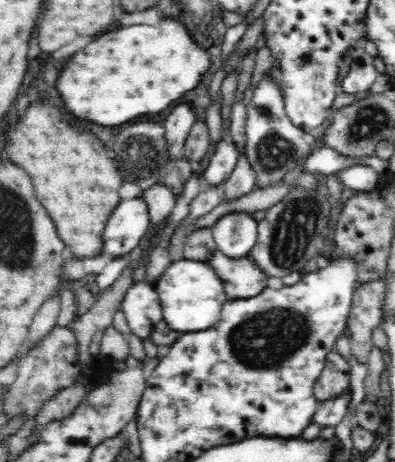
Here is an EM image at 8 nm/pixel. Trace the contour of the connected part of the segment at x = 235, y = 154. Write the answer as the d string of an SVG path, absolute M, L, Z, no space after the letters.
M222 140L217 144L217 150L203 177L204 185L222 185L234 171L239 162L241 151L233 141Z

